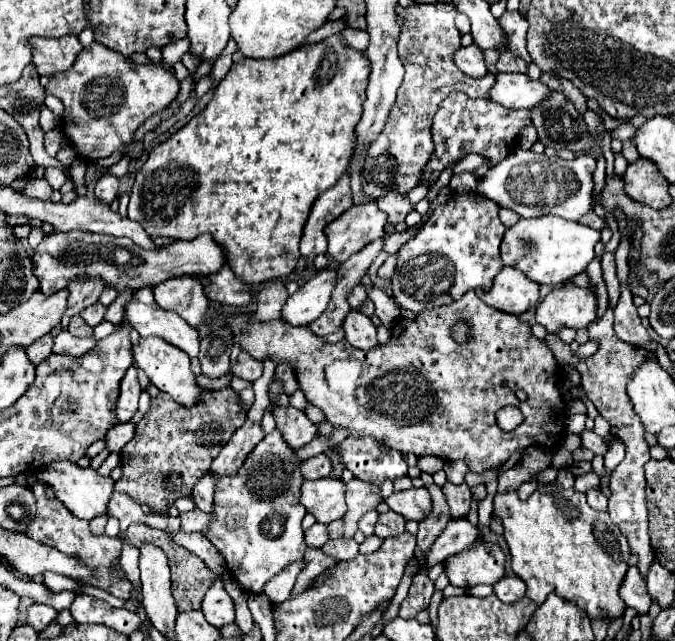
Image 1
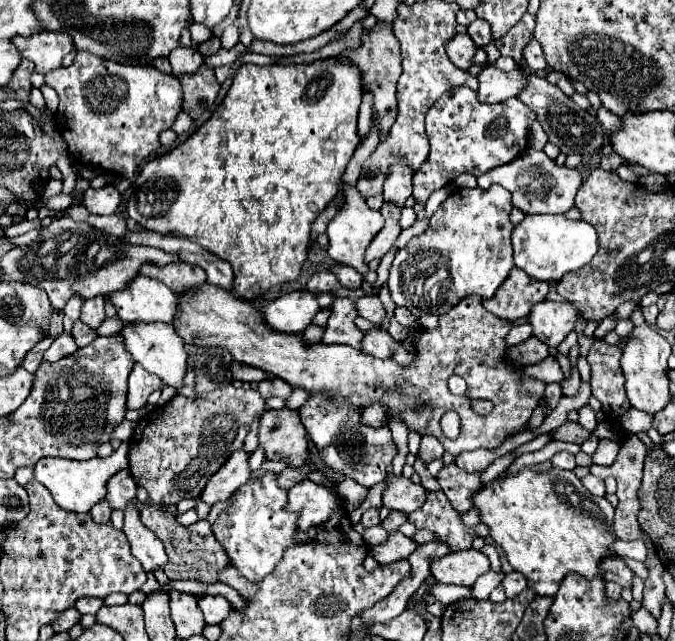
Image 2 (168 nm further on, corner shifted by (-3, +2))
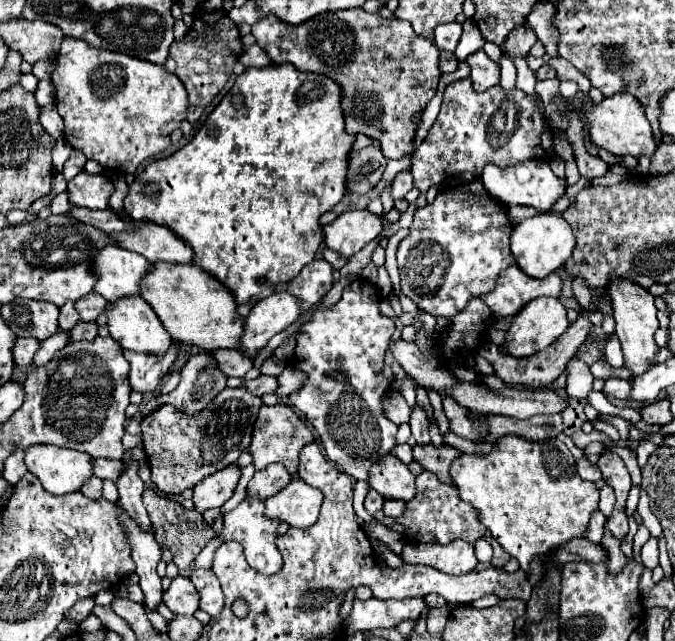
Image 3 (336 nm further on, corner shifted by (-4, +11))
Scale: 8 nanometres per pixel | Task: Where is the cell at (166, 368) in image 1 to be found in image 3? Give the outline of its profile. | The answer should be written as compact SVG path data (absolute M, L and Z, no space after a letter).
M131 297L131 301L119 301L119 305L109 305L109 309L107 309L107 325L109 325L111 337L123 349L129 349L129 351L163 357L173 345L171 335L163 327L163 323L159 321L159 317L151 309L151 305L141 297Z

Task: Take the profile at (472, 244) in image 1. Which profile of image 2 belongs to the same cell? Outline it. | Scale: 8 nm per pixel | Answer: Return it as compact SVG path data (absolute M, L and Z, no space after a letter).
M494 184L488 190L482 188L460 188L456 190L428 220L428 228L414 236L406 248L398 250L390 268L388 288L396 306L408 308L416 318L426 314L446 314L462 298L478 294L482 298L492 298L498 286L508 278L514 268L512 262L512 222L510 222L510 192Z

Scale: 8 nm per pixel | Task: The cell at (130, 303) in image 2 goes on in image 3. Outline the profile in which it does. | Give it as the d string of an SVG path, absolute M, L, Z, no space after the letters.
M107 247L99 253L99 269L95 271L99 273L99 281L93 291L109 303L115 303L125 297L137 297L153 265L139 253L131 253L123 247Z

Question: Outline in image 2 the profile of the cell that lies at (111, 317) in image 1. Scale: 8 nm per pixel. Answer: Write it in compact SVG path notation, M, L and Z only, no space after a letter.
M106 318L104 324L96 332L98 332L98 336L114 336L114 334L118 334L118 330L122 330L122 326L124 324L118 318Z

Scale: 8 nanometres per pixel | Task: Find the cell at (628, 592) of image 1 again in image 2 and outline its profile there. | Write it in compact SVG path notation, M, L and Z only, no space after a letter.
M618 556L606 558L606 562L602 562L602 572L604 572L606 580L612 580L612 582L618 582L620 586L632 588L634 572L624 564L622 558L618 558Z

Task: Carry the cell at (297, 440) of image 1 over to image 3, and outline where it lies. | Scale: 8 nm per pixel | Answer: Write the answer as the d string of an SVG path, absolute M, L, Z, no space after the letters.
M277 403L273 407L267 407L267 405L261 407L257 421L253 425L253 441L249 451L253 455L253 465L257 469L265 469L269 463L283 463L287 471L295 475L299 465L299 453L309 443L313 443L313 433L303 423L303 419L293 411L293 407L285 403Z

